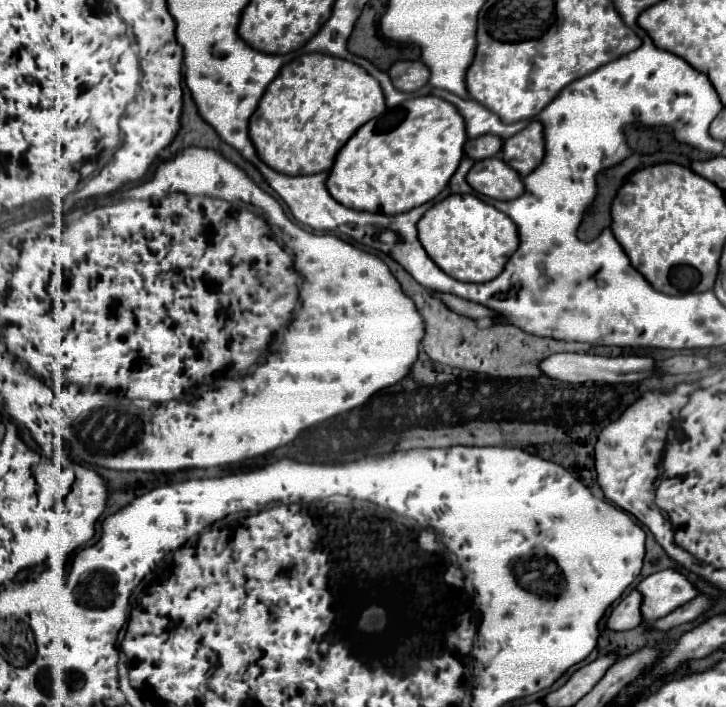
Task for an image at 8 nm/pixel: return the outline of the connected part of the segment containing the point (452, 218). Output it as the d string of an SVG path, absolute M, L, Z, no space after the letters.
M450 194L434 204L418 222L418 240L432 262L462 282L494 280L520 244L516 224L504 212L484 204L472 194Z

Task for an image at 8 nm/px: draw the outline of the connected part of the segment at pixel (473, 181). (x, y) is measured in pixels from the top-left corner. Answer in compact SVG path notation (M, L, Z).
M500 156L474 162L466 182L478 194L490 196L494 200L514 200L524 194L522 178Z

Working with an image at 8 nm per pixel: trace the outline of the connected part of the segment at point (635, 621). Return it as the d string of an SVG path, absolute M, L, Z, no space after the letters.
M632 590L628 596L624 596L610 612L606 626L610 630L622 632L622 630L632 630L642 624L642 614L640 614L640 592Z

